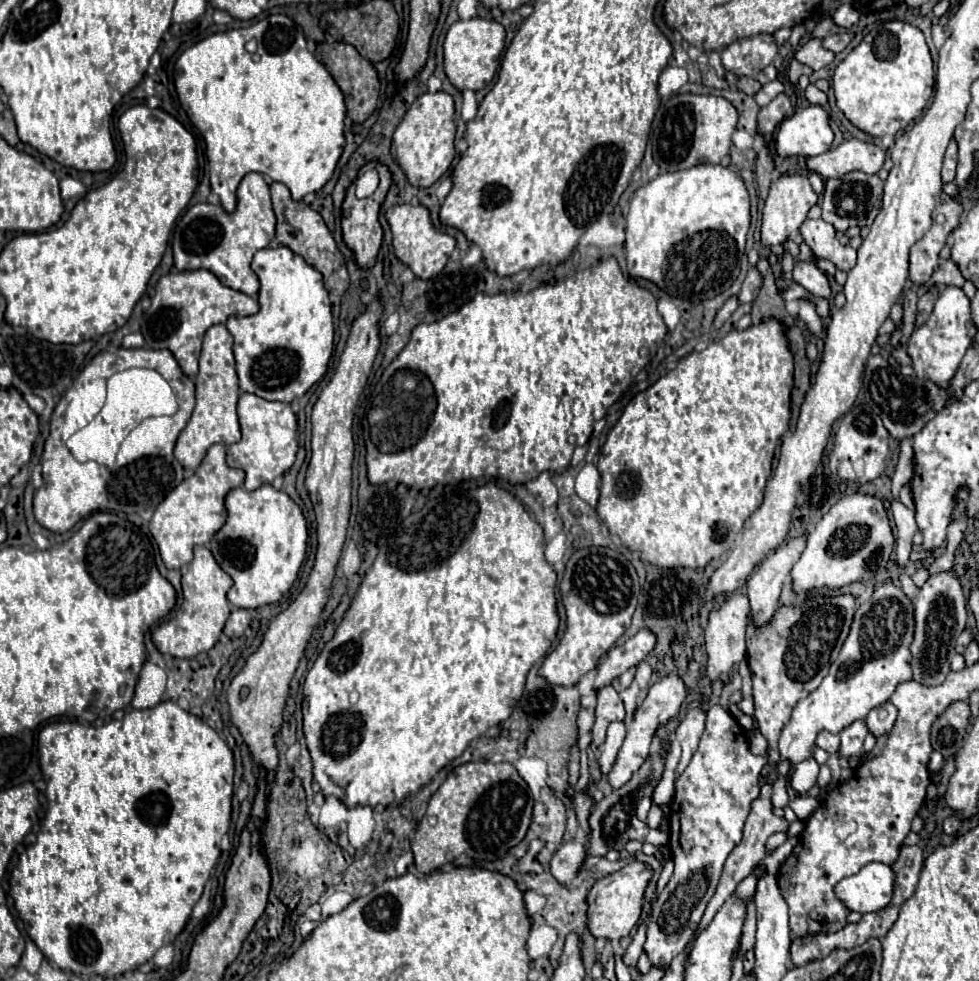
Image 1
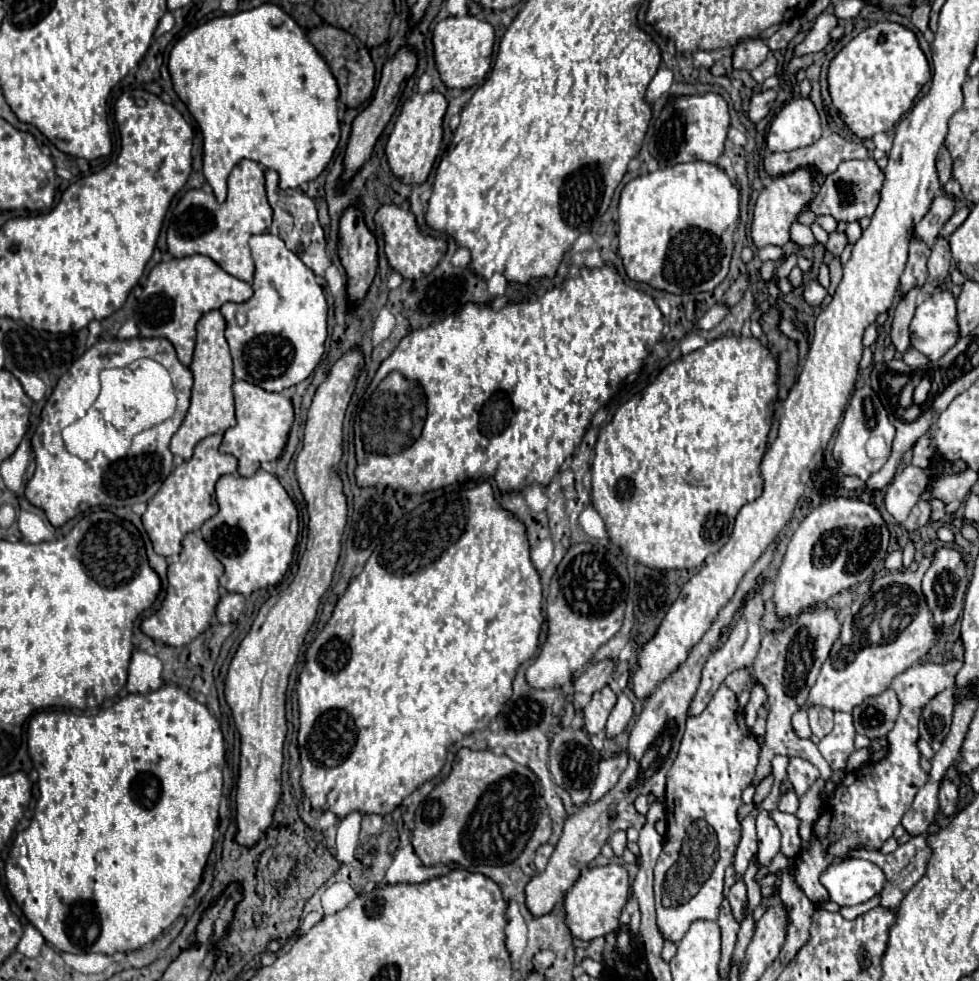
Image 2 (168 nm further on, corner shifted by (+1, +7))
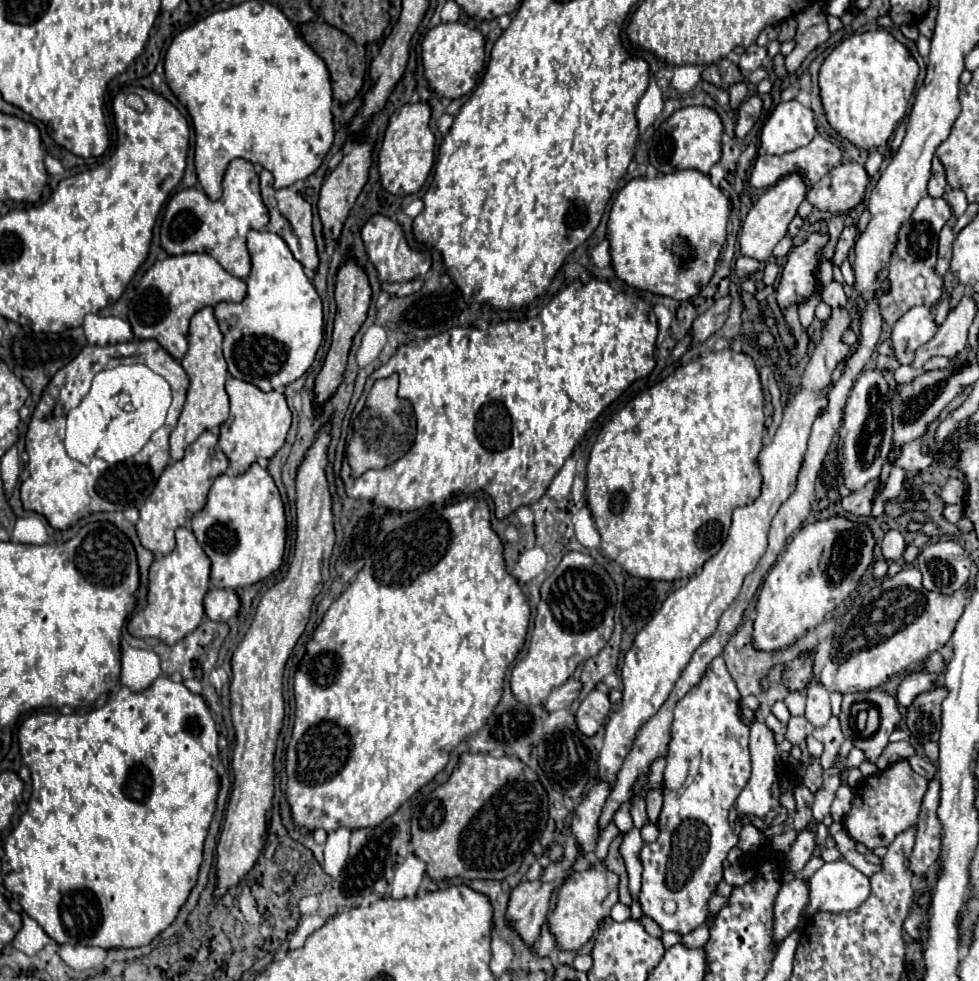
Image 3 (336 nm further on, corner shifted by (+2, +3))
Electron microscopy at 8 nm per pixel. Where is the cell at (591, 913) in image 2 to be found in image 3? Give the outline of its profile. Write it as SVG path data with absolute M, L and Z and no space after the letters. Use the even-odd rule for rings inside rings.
M606 868L572 872L558 890L554 910L546 916L548 928L556 938L556 950L580 950L588 942L588 938L592 938L592 932L598 930L600 922L610 914L610 908L616 902L618 902L618 874Z

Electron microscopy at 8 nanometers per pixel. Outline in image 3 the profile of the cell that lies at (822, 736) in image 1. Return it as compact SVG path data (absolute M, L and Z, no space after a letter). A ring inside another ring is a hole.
M812 682L806 690L808 700L806 700L806 718L812 726L820 728L828 722L828 718L832 716L830 712L830 698L828 698L828 690L822 684Z

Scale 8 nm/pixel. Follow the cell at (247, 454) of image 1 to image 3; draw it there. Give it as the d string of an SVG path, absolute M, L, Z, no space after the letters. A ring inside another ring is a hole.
M228 378L226 380L226 392L230 396L230 416L220 426L218 448L228 456L232 472L242 474L260 456L272 458L282 448L286 432L290 428L292 414L286 406L284 394L278 390L262 392L254 384L248 384L244 380L236 380L236 378Z

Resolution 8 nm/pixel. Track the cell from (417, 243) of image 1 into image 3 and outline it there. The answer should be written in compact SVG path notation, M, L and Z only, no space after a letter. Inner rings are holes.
M376 214L364 224L362 240L364 240L364 248L366 248L368 258L376 268L380 288L384 292L388 292L390 296L410 296L412 292L420 290L420 286L424 282L424 276L430 270L432 258L430 258L430 254L416 252L406 244L406 238L404 238L398 222Z

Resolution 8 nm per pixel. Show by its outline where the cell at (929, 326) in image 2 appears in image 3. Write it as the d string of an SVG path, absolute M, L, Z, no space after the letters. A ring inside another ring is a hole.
M926 306L910 308L894 326L892 326L892 348L894 358L900 364L910 366L914 360L914 352L918 346L926 344L938 326L934 324L932 310Z

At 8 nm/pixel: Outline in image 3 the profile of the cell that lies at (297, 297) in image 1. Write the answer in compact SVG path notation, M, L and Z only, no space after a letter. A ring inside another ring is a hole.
M248 232L248 252L252 270L246 278L248 294L242 302L220 302L214 316L224 334L224 358L228 372L244 382L270 392L300 378L322 344L322 302L304 268L294 260L286 242L274 232Z

